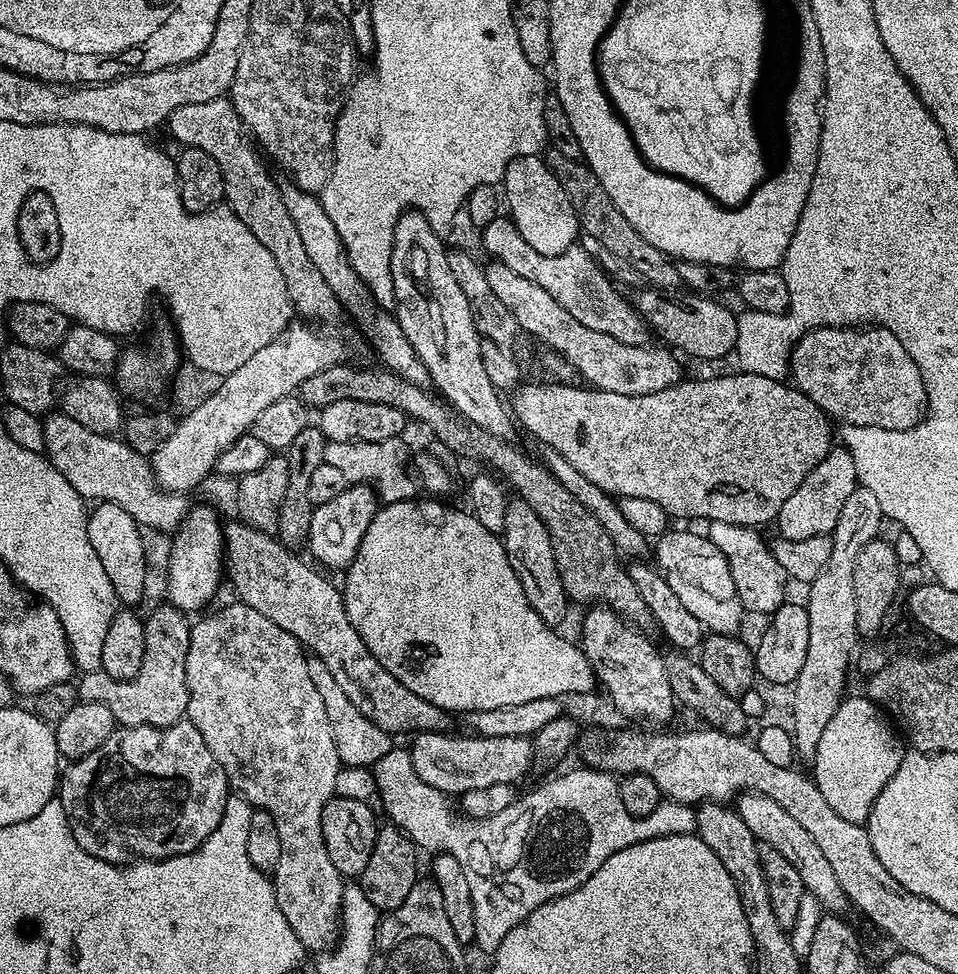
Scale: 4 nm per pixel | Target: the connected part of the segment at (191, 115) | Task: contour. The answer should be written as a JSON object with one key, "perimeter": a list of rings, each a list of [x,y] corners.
{"perimeter":[[[221,98],[210,102],[194,102],[194,106],[178,106],[178,110],[168,116],[166,128],[172,131],[173,138],[180,146],[206,150],[206,154],[210,154],[210,158],[218,162],[227,207],[238,214],[238,218],[246,222],[250,234],[254,234],[254,238],[258,238],[258,242],[262,242],[262,246],[266,246],[266,250],[274,254],[274,262],[278,262],[278,270],[282,270],[286,294],[295,315],[305,321],[316,322],[312,320],[332,320],[341,314],[340,301],[332,295],[330,286],[326,286],[326,278],[322,278],[322,273],[315,268],[314,262],[310,262],[306,246],[302,246],[302,238],[294,226],[294,218],[286,214],[281,185],[272,181],[271,174],[264,166],[265,161],[254,147],[231,99]]]}

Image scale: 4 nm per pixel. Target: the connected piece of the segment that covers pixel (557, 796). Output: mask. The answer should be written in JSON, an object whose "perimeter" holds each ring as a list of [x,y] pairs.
{"perimeter":[[[404,748],[391,749],[381,760],[377,761],[372,768],[372,776],[375,778],[377,791],[381,800],[382,810],[388,814],[387,818],[393,825],[405,832],[409,838],[416,844],[419,849],[432,851],[432,854],[447,854],[458,858],[458,862],[462,862],[462,866],[466,870],[466,882],[470,882],[470,898],[474,902],[474,930],[476,931],[475,943],[481,944],[488,951],[488,954],[495,953],[496,947],[502,942],[502,938],[506,938],[506,934],[510,934],[510,930],[514,930],[514,926],[518,926],[529,916],[534,910],[538,910],[538,906],[542,906],[546,902],[550,902],[559,896],[565,896],[566,893],[572,892],[575,888],[580,888],[594,874],[594,870],[598,870],[598,866],[602,866],[602,862],[606,862],[606,858],[610,858],[610,854],[618,854],[618,850],[626,850],[626,846],[634,846],[643,840],[652,840],[656,836],[672,836],[672,828],[644,828],[644,818],[632,816],[630,810],[626,810],[626,806],[622,806],[622,794],[617,777],[610,772],[602,772],[599,768],[591,766],[579,766],[580,768],[572,768],[569,772],[564,772],[561,776],[556,776],[553,780],[548,780],[545,784],[537,786],[533,792],[521,795],[510,806],[506,806],[506,810],[502,810],[502,814],[494,814],[494,818],[474,819],[466,817],[453,802],[453,799],[445,792],[435,790],[434,786],[427,785],[426,782],[419,778],[414,769],[411,751]]]}

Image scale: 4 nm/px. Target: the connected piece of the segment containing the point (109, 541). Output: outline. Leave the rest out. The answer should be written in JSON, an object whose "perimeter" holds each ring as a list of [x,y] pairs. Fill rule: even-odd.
{"perimeter":[[[99,501],[88,515],[87,534],[90,544],[105,567],[114,586],[117,601],[125,607],[135,607],[144,596],[148,580],[148,560],[139,524],[117,503]]]}

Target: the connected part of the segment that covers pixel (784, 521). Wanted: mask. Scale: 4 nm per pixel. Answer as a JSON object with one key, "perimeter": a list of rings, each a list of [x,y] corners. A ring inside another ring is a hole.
{"perimeter":[[[833,447],[826,458],[822,458],[822,462],[818,462],[818,466],[806,474],[802,486],[798,486],[798,490],[786,498],[786,503],[775,519],[775,523],[780,524],[779,535],[786,540],[801,540],[831,534],[836,529],[838,514],[842,514],[842,505],[846,503],[846,498],[850,498],[850,494],[854,494],[857,486],[854,458],[847,447]]]}

